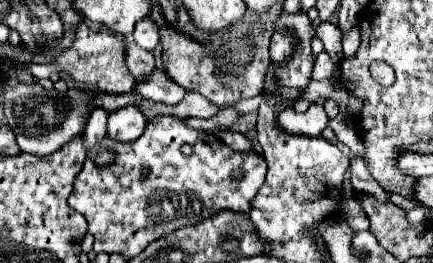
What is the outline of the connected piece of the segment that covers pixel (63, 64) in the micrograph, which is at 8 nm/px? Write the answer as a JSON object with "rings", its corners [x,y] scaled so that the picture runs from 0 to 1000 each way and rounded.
{"rings":[[[187,87],[173,118],[169,163],[141,194],[115,243],[67,240],[72,278],[85,300],[113,297],[120,278],[155,278],[169,308],[215,323],[242,354],[303,354],[312,293],[289,255],[284,209],[284,148],[261,125],[219,125],[196,87]]]}

